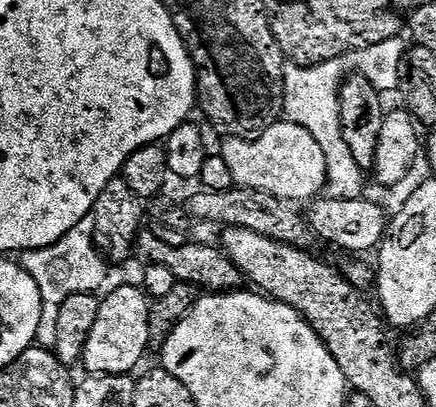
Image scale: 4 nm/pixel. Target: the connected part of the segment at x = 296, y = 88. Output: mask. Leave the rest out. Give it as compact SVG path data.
M398 36L384 43L371 44L357 52L343 54L323 64L296 68L294 72L297 81L286 86L282 112L286 120L305 127L321 147L326 163L327 181L324 192L329 198L361 199L364 196L362 166L353 159L352 152L344 141L343 128L340 127L339 88L347 74L356 73L369 79L376 92L396 92L399 85L400 59L405 52L402 41Z

